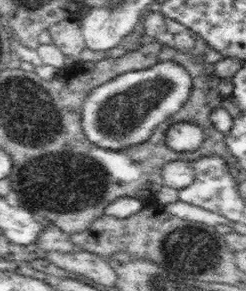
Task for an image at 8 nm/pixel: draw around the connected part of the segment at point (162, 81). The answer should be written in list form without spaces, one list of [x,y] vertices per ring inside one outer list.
[[[160,61],[154,67],[121,74],[93,88],[81,106],[85,137],[107,150],[122,150],[150,140],[157,126],[182,108],[191,95],[193,80],[184,67]]]

